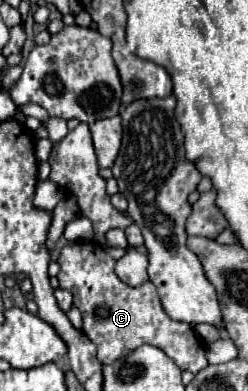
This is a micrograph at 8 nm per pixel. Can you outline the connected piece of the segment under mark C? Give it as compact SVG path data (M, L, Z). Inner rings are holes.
M95 242L67 244L59 258L59 288L73 294L73 302L83 316L83 332L97 346L97 358L101 364L113 364L119 358L129 356L143 344L161 348L181 370L197 374L209 362L205 358L205 346L193 334L191 324L171 320L161 308L161 300L151 282L139 288L129 288L115 274L115 260L101 250Z

